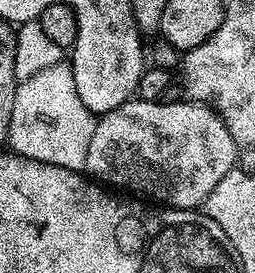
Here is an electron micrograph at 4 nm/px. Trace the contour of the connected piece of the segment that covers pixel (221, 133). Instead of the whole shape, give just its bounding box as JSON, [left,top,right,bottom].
[84,99,238,210]

